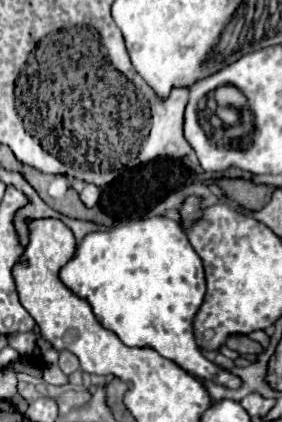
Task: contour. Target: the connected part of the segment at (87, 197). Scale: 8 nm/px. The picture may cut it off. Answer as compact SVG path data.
M86 184L86 188L80 192L80 198L82 198L82 202L84 202L86 208L96 206L98 196L100 196L100 190L98 190L98 186L94 186L94 184Z

